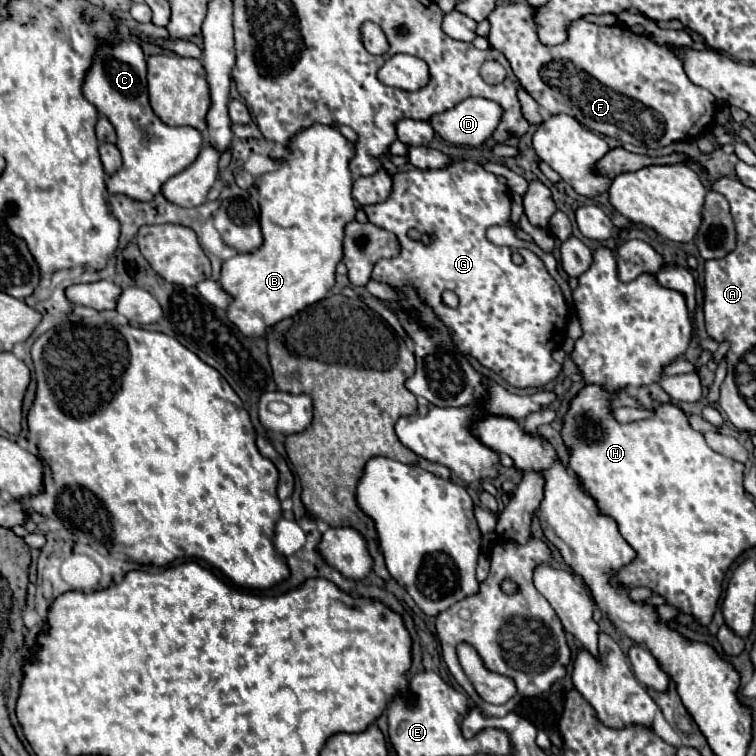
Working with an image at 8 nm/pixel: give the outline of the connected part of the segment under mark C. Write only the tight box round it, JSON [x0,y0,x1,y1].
[82,31,204,201]

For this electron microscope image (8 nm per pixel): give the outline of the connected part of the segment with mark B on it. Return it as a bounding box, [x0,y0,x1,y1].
[220,125,356,339]

